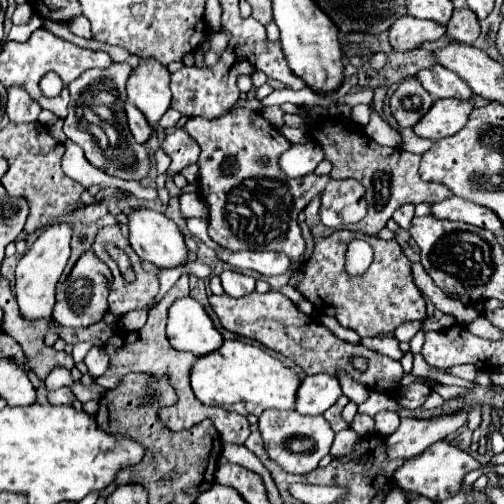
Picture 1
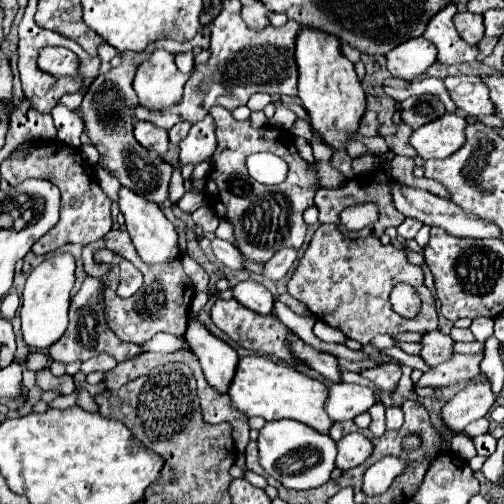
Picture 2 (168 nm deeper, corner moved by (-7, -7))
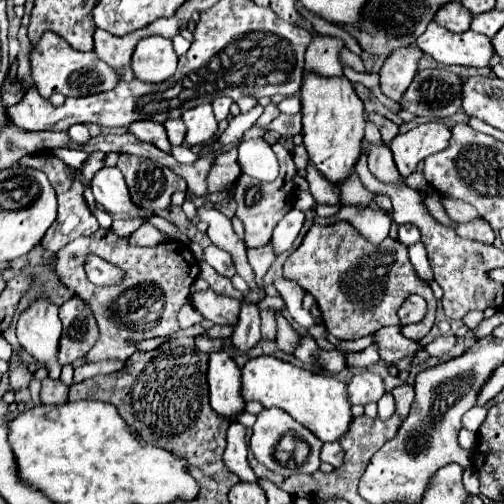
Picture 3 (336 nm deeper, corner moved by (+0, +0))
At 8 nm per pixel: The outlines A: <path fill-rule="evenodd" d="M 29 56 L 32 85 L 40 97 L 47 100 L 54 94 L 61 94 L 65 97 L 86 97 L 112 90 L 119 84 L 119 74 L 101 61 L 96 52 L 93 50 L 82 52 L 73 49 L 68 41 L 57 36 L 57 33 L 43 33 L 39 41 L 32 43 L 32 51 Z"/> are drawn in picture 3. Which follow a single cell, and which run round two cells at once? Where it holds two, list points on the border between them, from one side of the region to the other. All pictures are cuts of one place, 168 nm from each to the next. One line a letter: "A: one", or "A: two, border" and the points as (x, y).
A: one

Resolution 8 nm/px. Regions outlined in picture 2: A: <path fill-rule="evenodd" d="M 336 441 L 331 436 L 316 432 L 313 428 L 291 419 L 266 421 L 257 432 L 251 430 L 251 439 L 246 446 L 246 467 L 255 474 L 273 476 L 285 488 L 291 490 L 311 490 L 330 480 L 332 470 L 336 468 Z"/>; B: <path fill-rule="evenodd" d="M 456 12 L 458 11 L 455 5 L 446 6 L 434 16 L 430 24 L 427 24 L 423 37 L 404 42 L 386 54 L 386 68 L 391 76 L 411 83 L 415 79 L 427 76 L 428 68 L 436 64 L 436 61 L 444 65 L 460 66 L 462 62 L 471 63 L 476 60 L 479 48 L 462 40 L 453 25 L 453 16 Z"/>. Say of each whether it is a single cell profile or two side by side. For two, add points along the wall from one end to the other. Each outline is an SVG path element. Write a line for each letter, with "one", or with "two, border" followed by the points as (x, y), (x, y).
A: two, border (257, 438), (258, 463), (263, 469)
B: two, border (423, 37), (435, 49), (436, 60)

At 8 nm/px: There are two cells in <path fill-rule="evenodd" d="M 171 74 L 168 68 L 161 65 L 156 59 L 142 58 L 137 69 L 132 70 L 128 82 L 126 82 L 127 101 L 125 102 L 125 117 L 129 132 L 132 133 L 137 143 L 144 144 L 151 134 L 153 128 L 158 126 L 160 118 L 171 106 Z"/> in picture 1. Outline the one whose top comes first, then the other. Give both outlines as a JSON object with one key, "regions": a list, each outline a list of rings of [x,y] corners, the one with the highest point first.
{"regions":[[[[142,58],[126,82],[127,100],[144,115],[150,127],[155,128],[171,106],[171,74],[156,59]]],[[[128,100],[125,102],[125,117],[127,118],[129,132],[132,133],[135,141],[144,144],[153,134],[153,128],[148,125],[141,111]]]]}

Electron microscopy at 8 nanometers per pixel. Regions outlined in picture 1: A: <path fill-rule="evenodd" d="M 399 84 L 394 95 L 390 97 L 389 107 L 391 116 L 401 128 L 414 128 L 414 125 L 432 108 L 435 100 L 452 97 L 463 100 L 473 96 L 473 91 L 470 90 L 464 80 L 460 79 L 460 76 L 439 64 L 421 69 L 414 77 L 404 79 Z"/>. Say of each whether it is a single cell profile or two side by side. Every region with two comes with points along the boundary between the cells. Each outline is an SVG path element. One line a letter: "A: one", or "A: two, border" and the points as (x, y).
A: two, border (416, 76), (421, 86), (435, 99)

